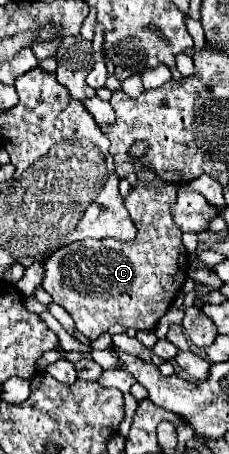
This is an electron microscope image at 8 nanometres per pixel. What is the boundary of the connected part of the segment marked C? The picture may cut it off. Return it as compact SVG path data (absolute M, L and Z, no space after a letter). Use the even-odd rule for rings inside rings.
M139 168L137 170L139 184L131 188L125 196L125 208L133 216L137 236L129 242L101 238L101 240L85 240L73 242L69 246L59 248L45 260L45 278L43 290L51 294L53 302L63 306L75 320L77 330L91 340L97 340L103 332L107 332L113 324L123 324L125 328L133 330L155 330L159 318L169 310L173 298L183 288L189 272L187 250L181 242L181 230L171 218L171 206L177 198L177 186L161 180L153 168Z

